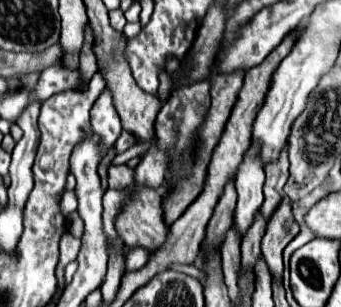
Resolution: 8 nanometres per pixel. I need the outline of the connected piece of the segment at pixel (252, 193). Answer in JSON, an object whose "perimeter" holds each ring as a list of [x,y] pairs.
{"perimeter":[[[249,149],[235,175],[235,187],[237,187],[239,197],[237,197],[237,207],[233,213],[233,227],[237,229],[241,239],[245,237],[257,211],[261,209],[263,181],[265,181],[265,173],[261,169],[261,163],[255,151]]]}

